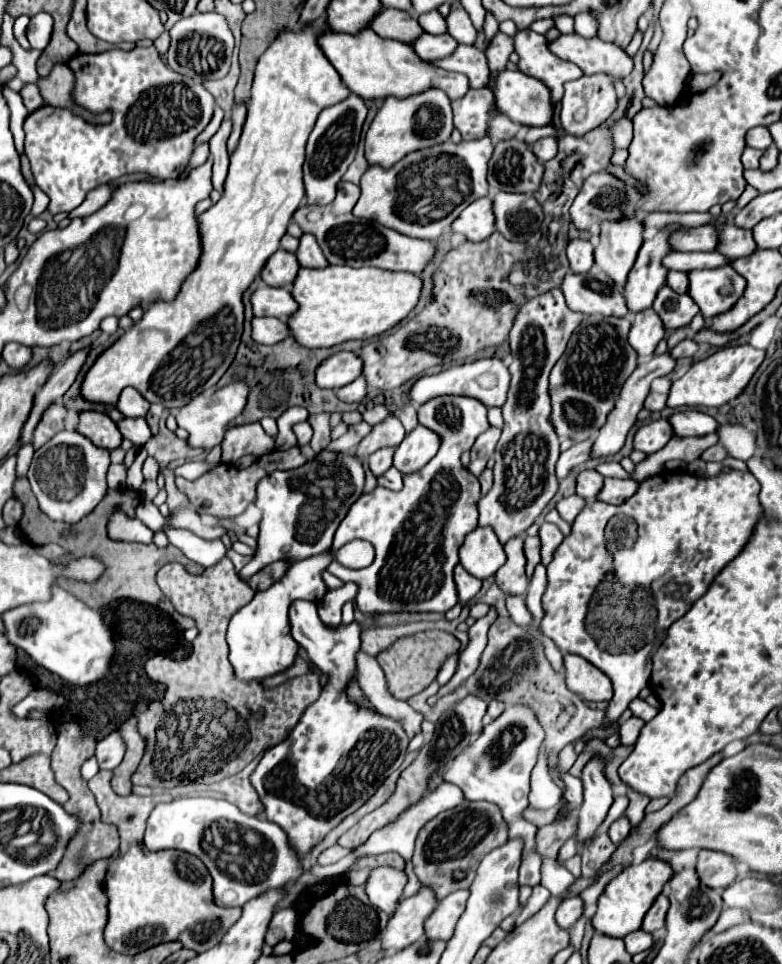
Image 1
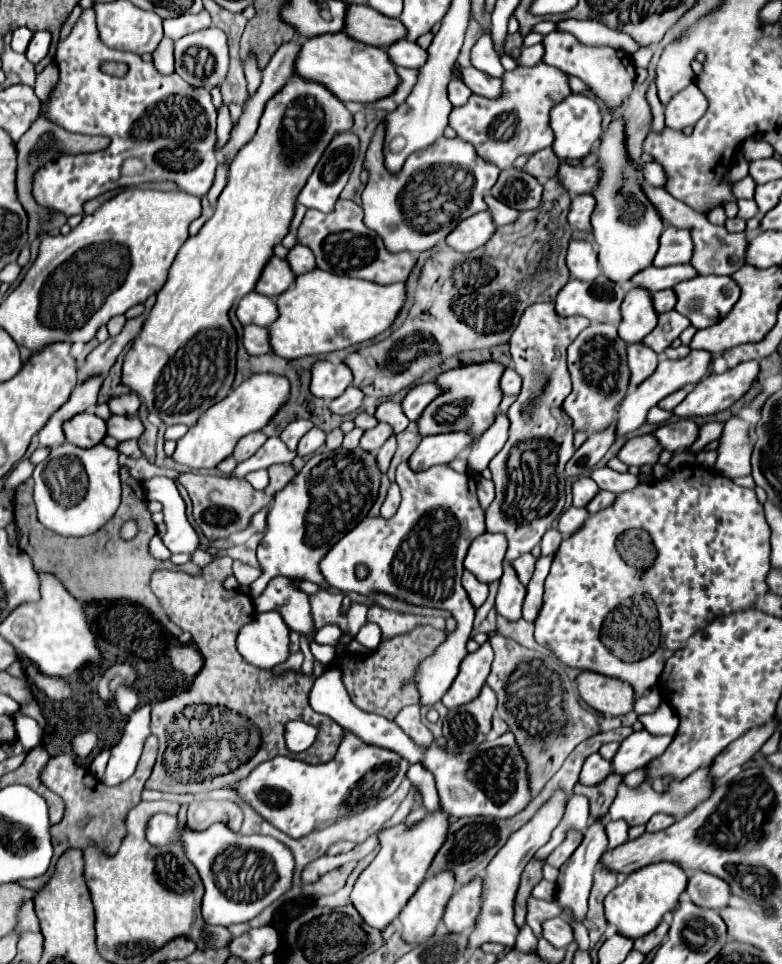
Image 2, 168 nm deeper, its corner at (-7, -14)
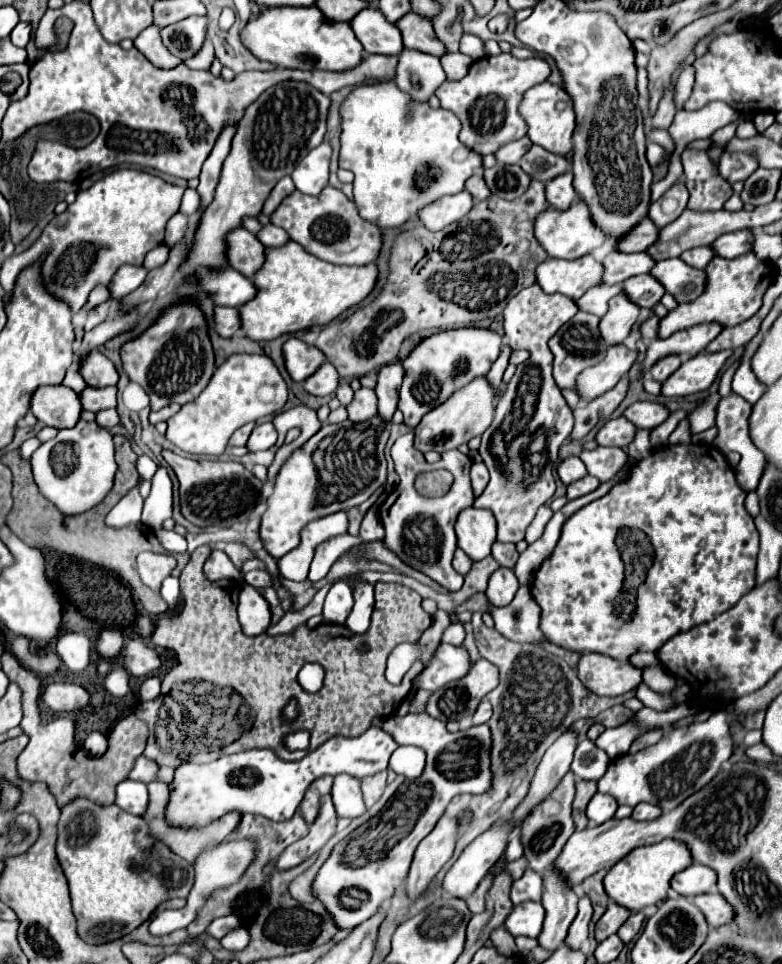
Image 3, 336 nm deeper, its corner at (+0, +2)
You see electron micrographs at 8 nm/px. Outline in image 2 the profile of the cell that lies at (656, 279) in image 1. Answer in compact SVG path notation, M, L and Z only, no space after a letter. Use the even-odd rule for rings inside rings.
M640 286L628 288L622 302L622 322L618 326L620 338L628 344L642 342L658 322L652 294Z

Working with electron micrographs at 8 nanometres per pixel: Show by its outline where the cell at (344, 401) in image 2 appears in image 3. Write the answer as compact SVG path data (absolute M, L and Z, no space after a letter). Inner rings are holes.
M323 362L323 364L315 370L315 374L311 374L311 376L305 380L303 388L305 388L309 394L313 394L313 396L331 396L331 394L335 392L337 384L339 384L337 370L335 370L329 362Z

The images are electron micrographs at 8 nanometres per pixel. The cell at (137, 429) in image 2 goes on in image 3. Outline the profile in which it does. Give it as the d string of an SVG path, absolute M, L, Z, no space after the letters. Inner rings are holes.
M87 386L79 394L79 400L81 400L81 406L85 410L99 412L99 410L117 406L117 396L115 394L117 394L115 386L105 386L105 388L91 388L91 386Z

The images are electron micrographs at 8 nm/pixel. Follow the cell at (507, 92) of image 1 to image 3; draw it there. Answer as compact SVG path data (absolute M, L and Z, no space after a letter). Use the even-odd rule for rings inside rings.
M407 12L395 22L395 26L403 34L403 48L411 48L411 50L419 50L435 56L445 54L445 46L437 40L429 18L419 16L415 12Z

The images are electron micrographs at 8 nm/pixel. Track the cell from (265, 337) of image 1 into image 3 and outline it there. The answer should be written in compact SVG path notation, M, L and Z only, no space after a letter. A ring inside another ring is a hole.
M215 308L215 332L223 338L229 338L241 330L241 320L237 318L237 308Z

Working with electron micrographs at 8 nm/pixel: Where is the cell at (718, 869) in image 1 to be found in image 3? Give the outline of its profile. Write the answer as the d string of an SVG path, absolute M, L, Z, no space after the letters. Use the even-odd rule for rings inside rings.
M693 862L689 868L679 872L671 880L671 888L677 894L687 896L687 898L693 898L693 896L705 894L705 892L713 892L715 884L717 884L717 874L711 868L705 868L697 862Z

